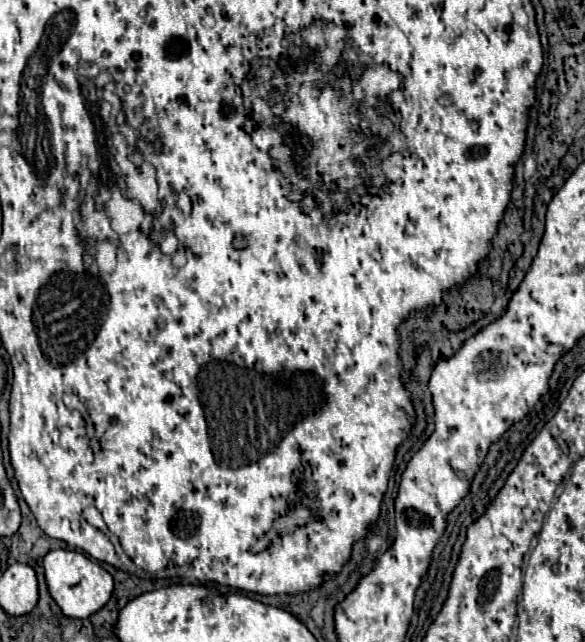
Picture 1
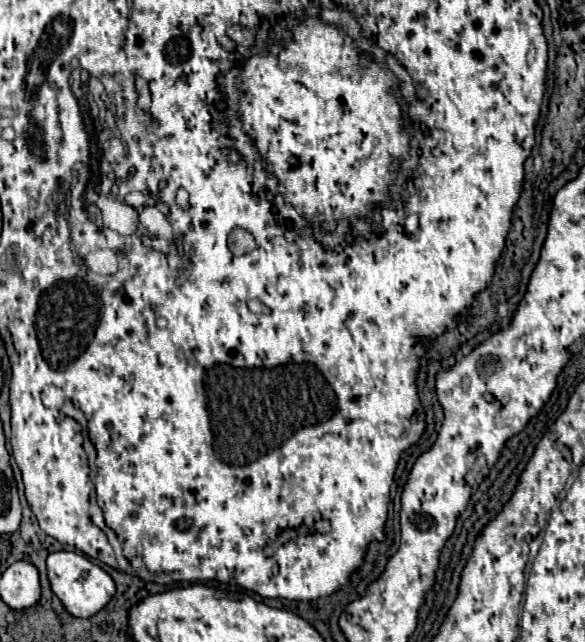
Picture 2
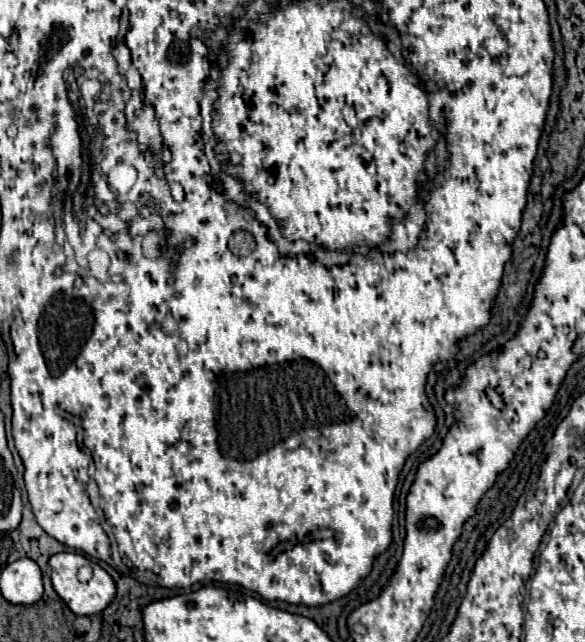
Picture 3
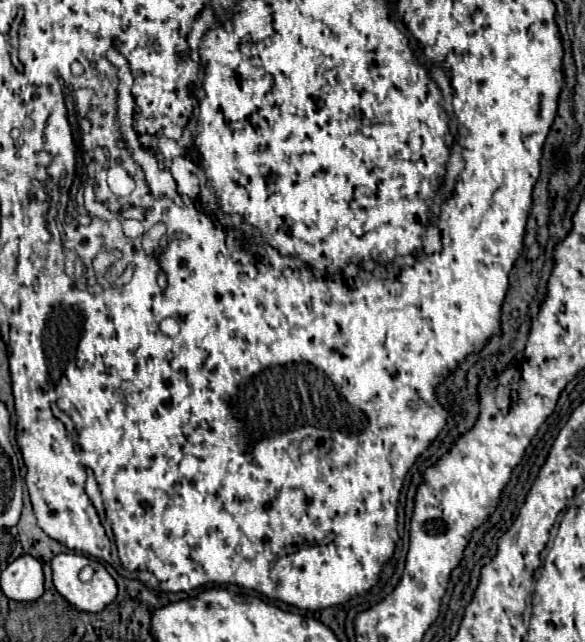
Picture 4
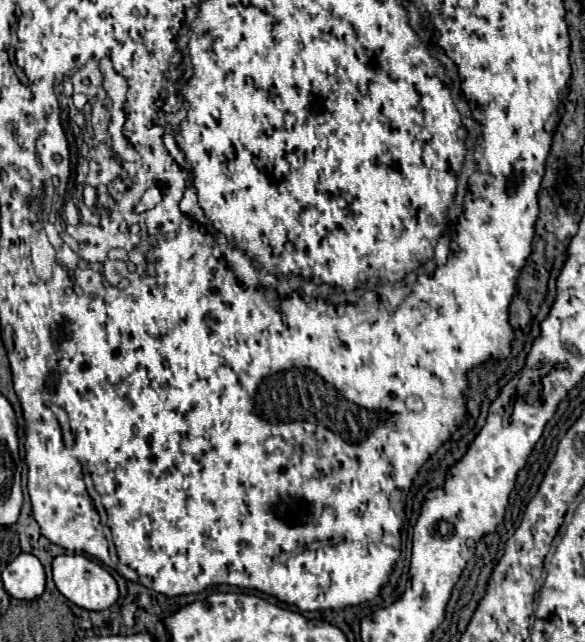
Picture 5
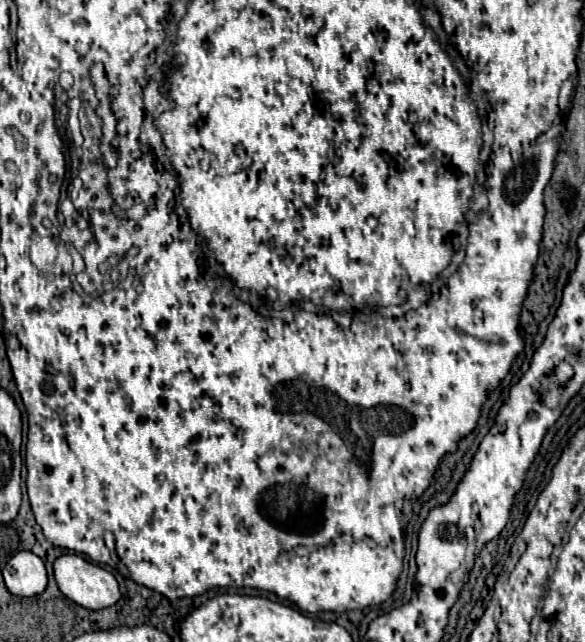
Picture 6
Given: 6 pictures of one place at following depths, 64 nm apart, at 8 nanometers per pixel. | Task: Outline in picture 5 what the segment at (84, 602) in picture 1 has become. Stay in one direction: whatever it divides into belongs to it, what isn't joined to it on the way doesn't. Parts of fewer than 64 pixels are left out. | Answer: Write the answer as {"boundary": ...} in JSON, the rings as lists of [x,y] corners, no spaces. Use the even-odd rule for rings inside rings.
{"boundary":[[[62,554],[62,556],[54,558],[52,570],[54,570],[56,588],[70,602],[74,602],[76,606],[80,606],[84,610],[106,610],[118,600],[118,586],[116,586],[116,580],[112,578],[112,574],[106,568],[102,568],[100,564],[86,558],[86,556]]]}

